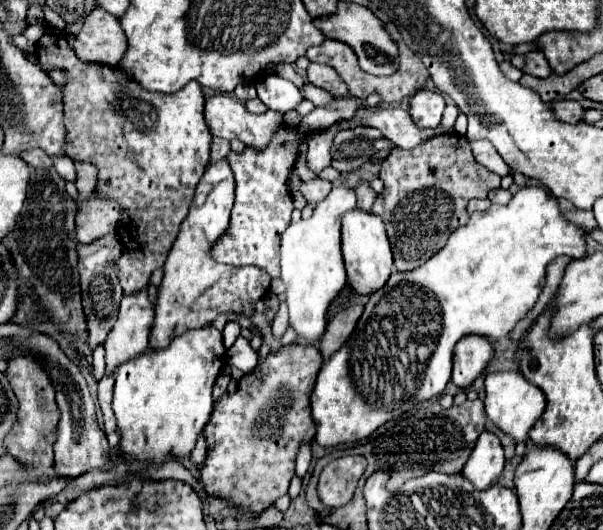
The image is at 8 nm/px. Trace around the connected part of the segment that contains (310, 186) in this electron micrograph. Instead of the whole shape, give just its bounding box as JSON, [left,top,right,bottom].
[300,178,332,206]

